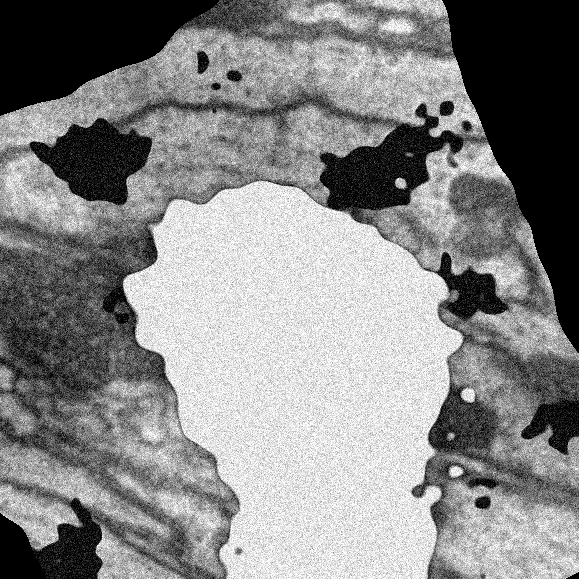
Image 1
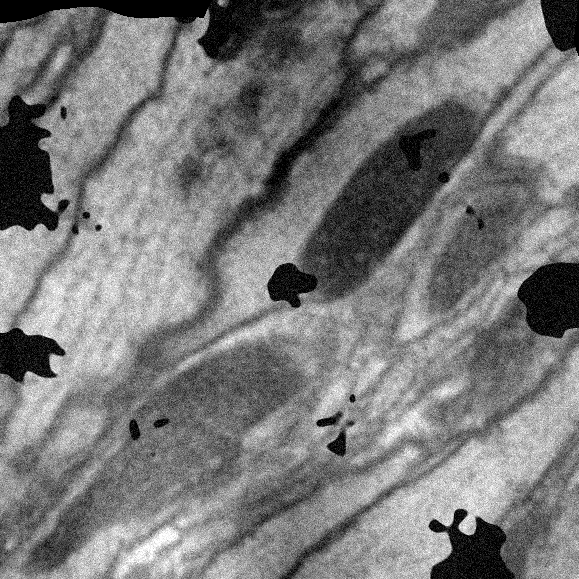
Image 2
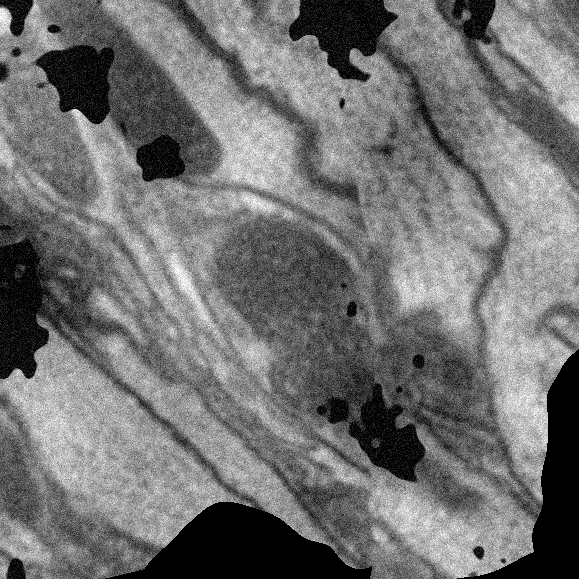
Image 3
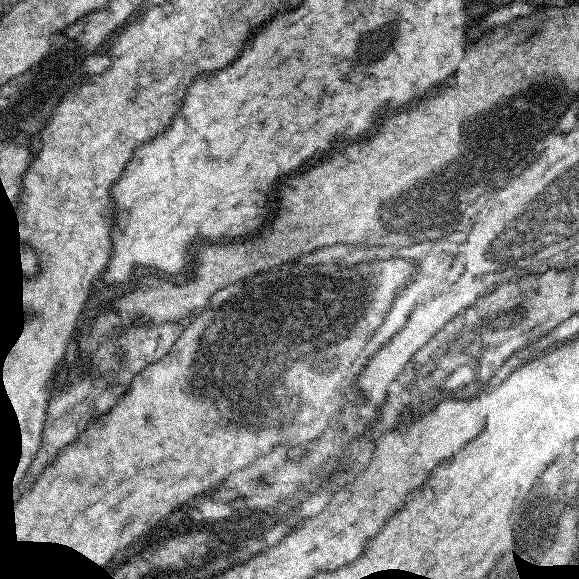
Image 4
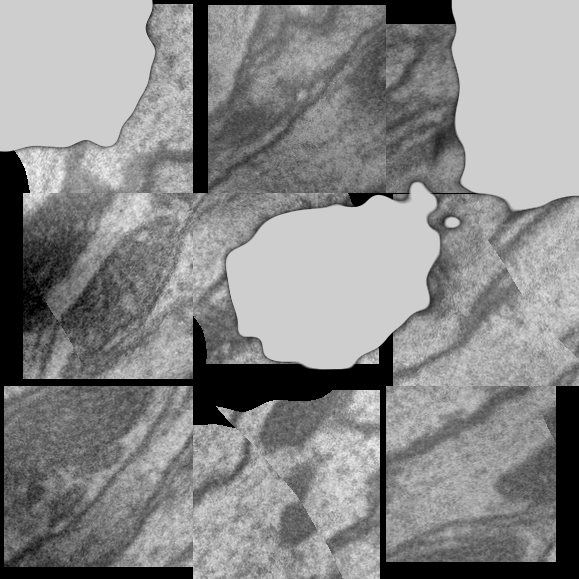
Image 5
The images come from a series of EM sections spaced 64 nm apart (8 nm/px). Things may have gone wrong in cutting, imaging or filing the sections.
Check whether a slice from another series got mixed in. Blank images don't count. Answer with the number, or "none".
none

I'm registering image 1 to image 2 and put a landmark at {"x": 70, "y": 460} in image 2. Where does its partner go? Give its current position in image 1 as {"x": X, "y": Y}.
{"x": 29, "y": 218}

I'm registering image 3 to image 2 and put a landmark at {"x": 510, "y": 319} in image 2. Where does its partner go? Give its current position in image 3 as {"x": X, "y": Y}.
{"x": 3, "y": 211}

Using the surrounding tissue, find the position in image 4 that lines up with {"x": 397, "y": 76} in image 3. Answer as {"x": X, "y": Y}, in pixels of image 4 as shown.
{"x": 209, "y": 81}

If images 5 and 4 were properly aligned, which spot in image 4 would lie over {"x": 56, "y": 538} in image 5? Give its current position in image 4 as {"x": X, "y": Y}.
{"x": 289, "y": 445}

